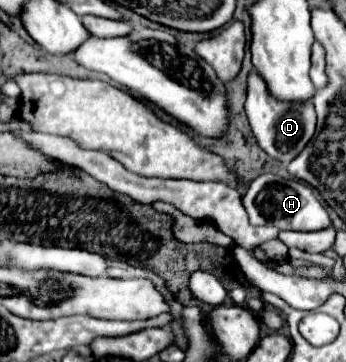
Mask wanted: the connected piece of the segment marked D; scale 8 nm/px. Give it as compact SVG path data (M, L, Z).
M253 70L249 74L249 88L247 88L247 102L245 102L245 110L247 110L247 118L251 122L253 134L259 142L259 146L263 146L263 150L283 162L289 164L295 156L299 156L299 152L307 146L307 142L311 140L313 132L315 132L315 110L313 104L287 104L287 102L279 102L275 100L269 92L265 82L261 80L261 76Z

